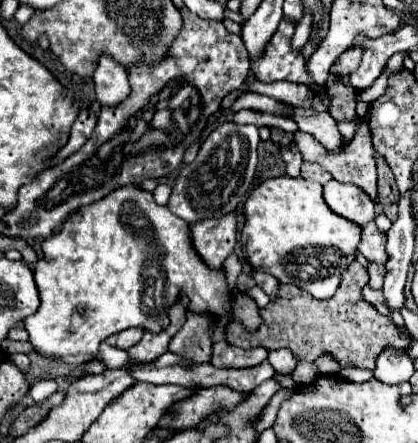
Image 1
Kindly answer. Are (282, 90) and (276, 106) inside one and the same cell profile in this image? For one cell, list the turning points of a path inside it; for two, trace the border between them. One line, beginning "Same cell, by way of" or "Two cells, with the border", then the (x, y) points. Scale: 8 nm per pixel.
Two cells, with the border (231, 110), (234, 101), (241, 94), (249, 92), (277, 99), (287, 104), (288, 108)

